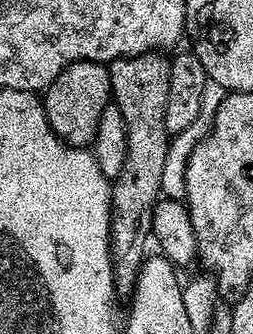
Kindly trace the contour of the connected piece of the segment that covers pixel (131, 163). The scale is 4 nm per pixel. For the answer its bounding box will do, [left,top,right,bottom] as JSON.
[110,52,170,295]

